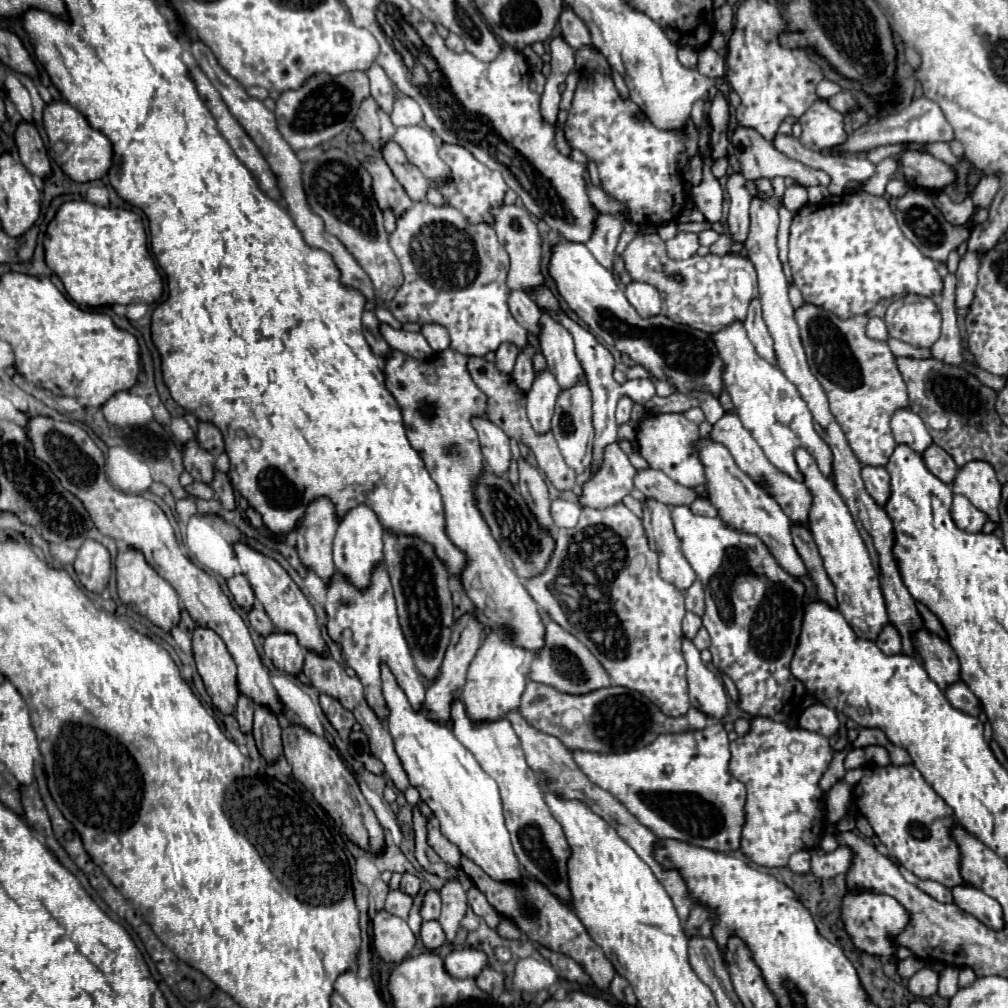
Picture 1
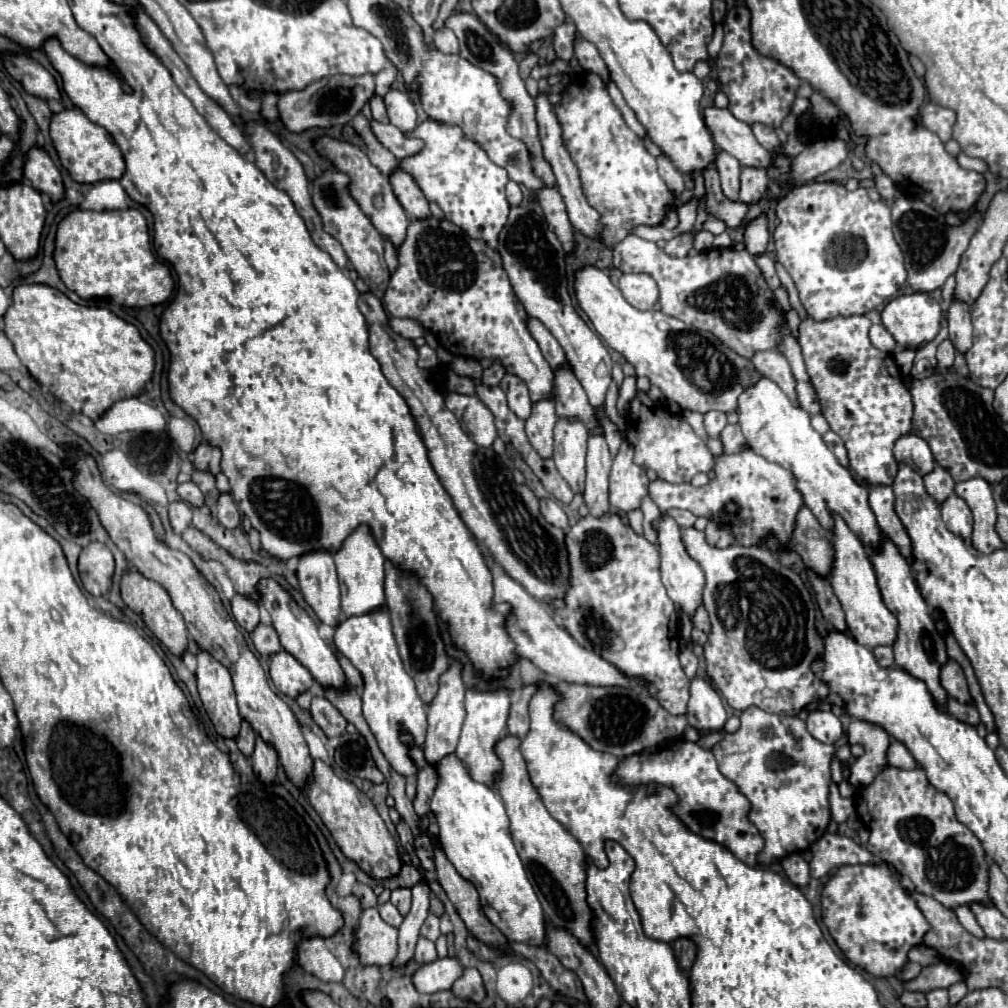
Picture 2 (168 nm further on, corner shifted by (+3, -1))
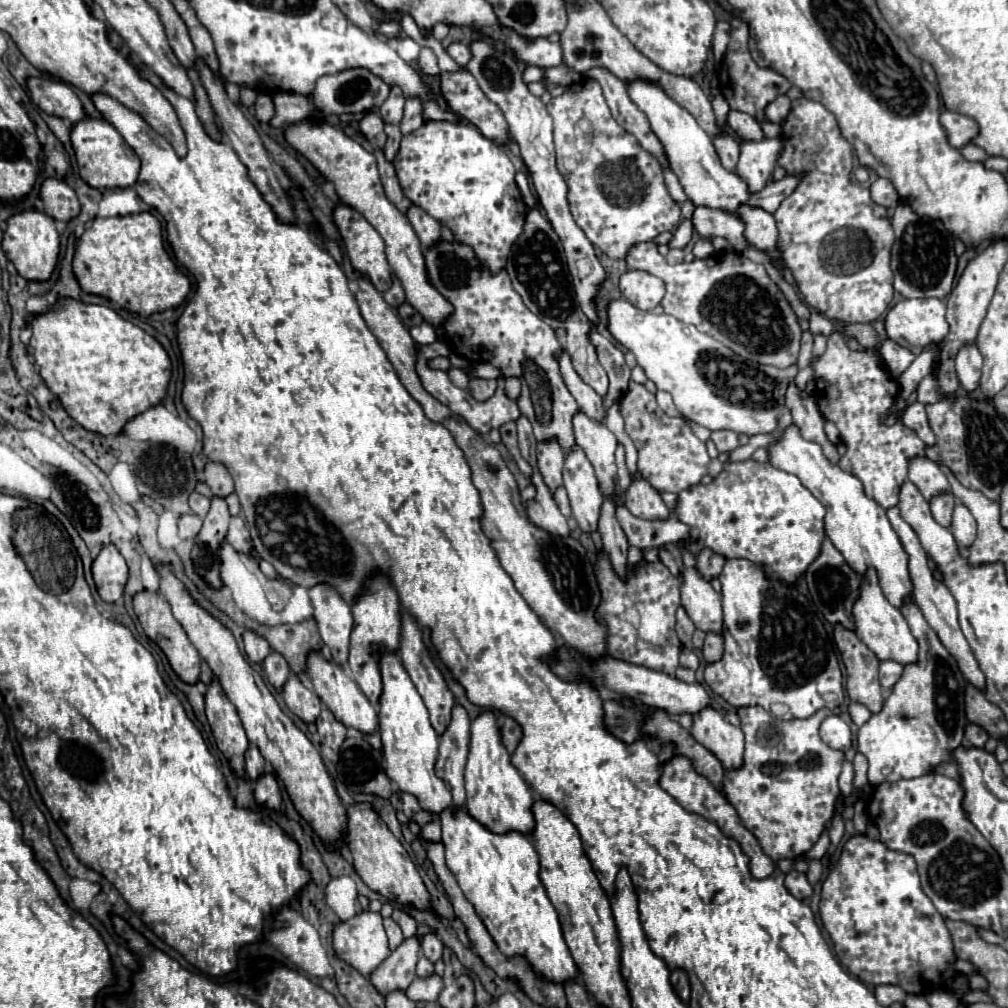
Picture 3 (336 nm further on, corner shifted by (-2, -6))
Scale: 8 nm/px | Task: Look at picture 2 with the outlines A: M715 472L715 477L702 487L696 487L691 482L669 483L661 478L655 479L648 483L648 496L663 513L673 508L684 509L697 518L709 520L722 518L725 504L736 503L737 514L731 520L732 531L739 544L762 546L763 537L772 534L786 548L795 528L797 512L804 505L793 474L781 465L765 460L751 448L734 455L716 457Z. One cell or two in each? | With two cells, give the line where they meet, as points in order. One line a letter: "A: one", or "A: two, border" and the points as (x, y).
A: one

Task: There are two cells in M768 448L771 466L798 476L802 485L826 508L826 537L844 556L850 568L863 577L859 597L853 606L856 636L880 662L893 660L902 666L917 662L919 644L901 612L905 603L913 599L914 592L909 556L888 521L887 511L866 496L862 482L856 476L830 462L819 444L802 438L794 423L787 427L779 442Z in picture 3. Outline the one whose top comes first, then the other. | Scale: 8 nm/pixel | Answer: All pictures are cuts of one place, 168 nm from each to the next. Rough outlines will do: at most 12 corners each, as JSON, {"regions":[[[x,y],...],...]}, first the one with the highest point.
{"regions":[[[794,423],[768,448],[826,508],[826,537],[884,596],[913,599],[887,511]],[[876,571],[853,606],[855,634],[878,661],[907,666],[919,644]]]}

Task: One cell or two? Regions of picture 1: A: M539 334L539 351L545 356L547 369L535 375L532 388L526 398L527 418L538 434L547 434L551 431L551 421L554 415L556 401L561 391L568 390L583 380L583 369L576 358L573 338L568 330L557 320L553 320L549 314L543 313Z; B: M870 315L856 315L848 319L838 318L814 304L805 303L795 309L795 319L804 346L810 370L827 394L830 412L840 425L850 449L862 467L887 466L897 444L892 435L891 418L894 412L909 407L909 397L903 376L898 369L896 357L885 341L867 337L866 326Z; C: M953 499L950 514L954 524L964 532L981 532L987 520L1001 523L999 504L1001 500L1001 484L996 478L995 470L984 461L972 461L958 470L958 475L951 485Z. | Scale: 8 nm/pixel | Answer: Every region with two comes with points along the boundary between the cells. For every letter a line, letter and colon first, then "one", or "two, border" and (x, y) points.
A: two, border (547, 368), (554, 376), (561, 390)
B: one
C: two, border (953, 494), (962, 493), (988, 519)

